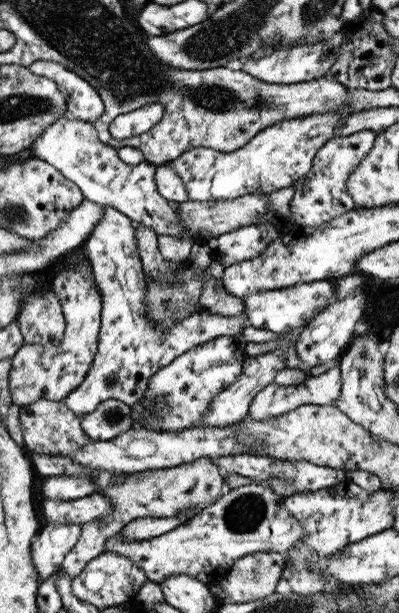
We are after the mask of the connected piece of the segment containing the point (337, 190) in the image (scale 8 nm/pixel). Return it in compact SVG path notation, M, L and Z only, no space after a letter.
M362 130L350 136L338 136L328 140L318 150L312 161L311 170L294 185L294 196L290 201L291 222L296 229L310 230L335 219L354 208L355 202L347 190L350 174L361 164L373 148L378 134Z

